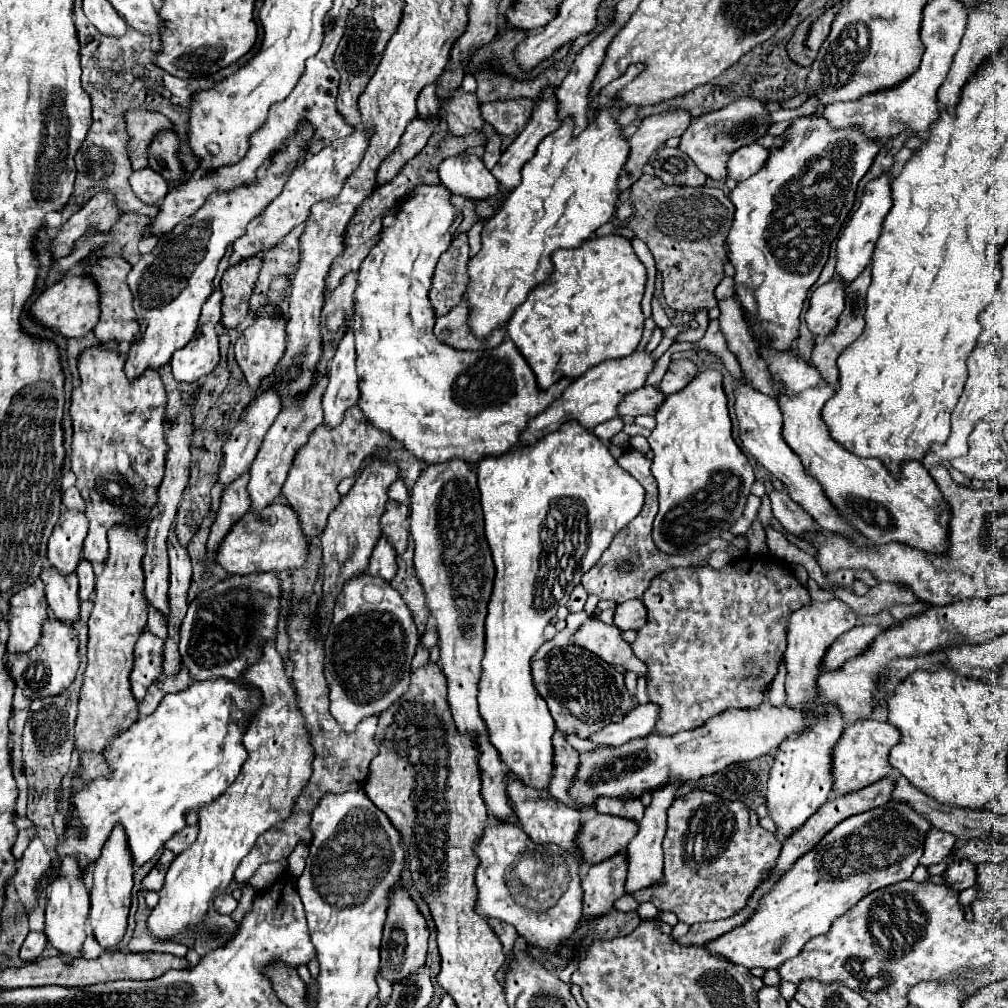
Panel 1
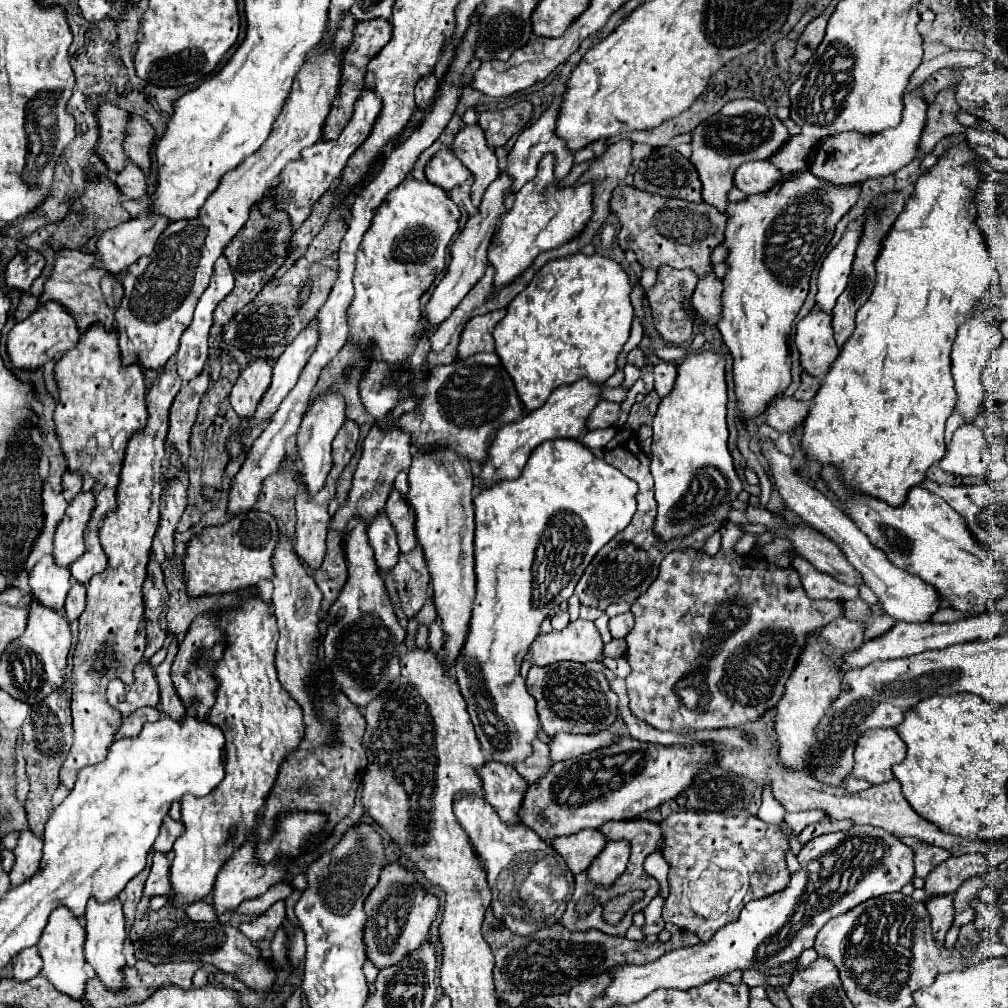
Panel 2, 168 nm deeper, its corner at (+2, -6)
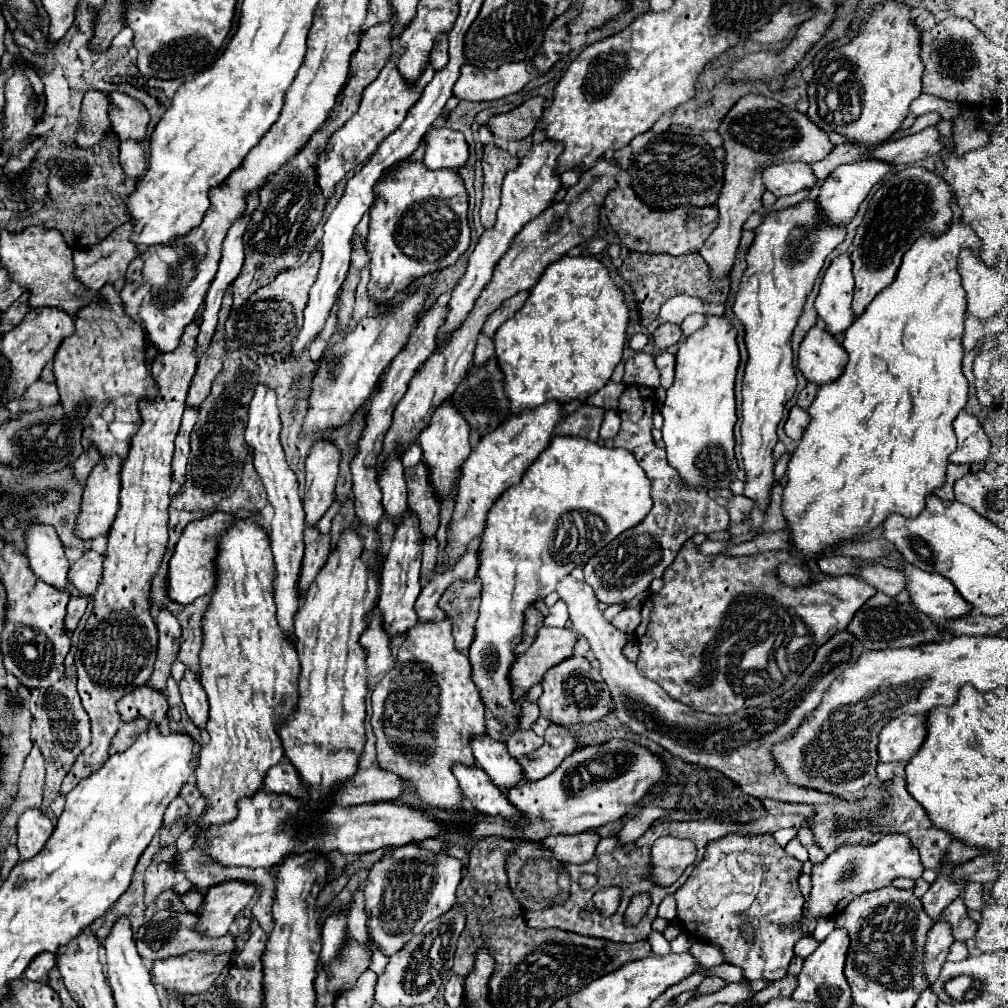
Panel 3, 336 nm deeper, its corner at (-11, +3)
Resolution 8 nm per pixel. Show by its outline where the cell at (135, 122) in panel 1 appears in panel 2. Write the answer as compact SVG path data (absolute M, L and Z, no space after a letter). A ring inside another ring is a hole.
M104 103L100 105L100 109L96 109L96 119L100 125L100 141L96 143L96 155L104 161L104 165L108 165L110 173L120 173L128 163L128 157L122 149L128 111Z

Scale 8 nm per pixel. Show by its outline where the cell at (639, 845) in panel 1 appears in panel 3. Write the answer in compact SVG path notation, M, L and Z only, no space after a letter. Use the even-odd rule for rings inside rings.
M709 976L709 978L705 978L705 980L697 986L697 990L693 992L693 998L705 996L705 994L715 994L717 990L721 990L721 988L725 988L725 986L727 986L727 982L725 982L723 978L719 978L719 976Z

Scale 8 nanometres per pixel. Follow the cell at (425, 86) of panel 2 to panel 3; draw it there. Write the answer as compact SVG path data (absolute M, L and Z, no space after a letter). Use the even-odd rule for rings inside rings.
M437 36L437 44L433 46L431 52L431 66L435 72L447 66L447 36Z

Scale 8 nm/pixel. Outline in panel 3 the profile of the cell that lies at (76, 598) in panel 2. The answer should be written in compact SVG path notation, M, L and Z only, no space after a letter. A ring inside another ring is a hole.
M71 596L69 604L67 604L67 616L65 616L65 626L69 626L71 632L77 628L79 620L81 620L85 608L87 608L87 604L89 604L89 598L85 598L85 596Z

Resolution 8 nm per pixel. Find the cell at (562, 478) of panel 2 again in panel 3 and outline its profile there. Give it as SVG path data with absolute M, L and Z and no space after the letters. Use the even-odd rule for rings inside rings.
M555 436L549 448L543 450L539 458L529 466L521 482L507 488L491 506L477 548L477 576L483 582L483 590L479 618L475 622L477 634L467 650L467 658L473 666L471 678L477 684L485 708L495 720L499 720L503 728L517 728L521 718L521 710L515 714L517 702L513 700L509 670L517 660L515 648L521 644L525 610L531 608L537 600L543 600L551 592L555 592L557 582L569 576L575 566L585 564L589 556L597 554L617 534L639 524L653 504L649 492L649 480L629 450L611 450L573 436Z

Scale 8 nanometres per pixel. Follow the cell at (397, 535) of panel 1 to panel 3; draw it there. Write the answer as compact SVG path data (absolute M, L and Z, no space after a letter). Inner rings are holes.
M421 462L417 468L405 470L409 508L419 518L419 528L423 536L435 536L439 526L439 502L429 486L427 466Z

